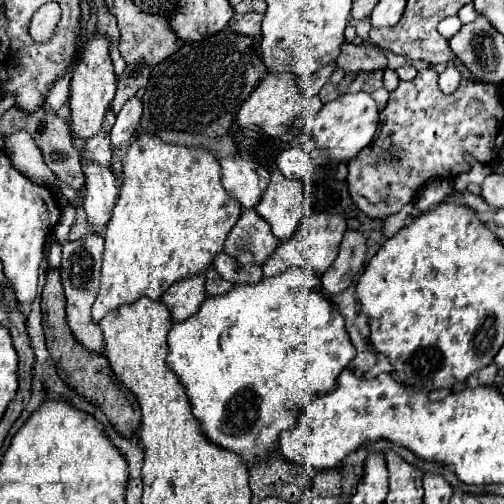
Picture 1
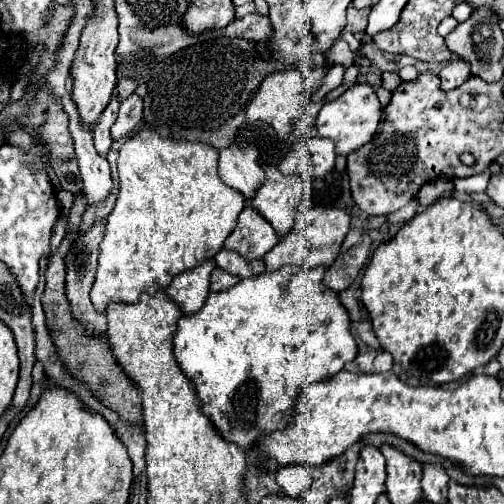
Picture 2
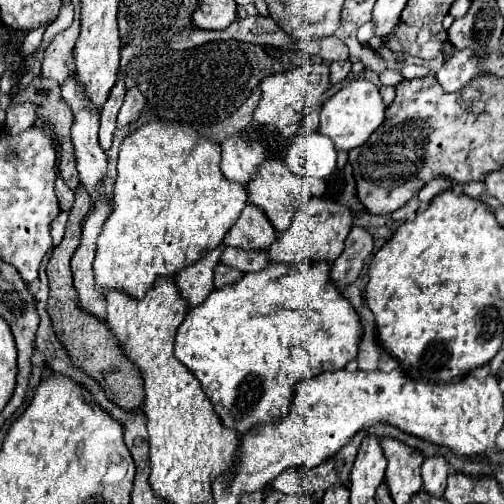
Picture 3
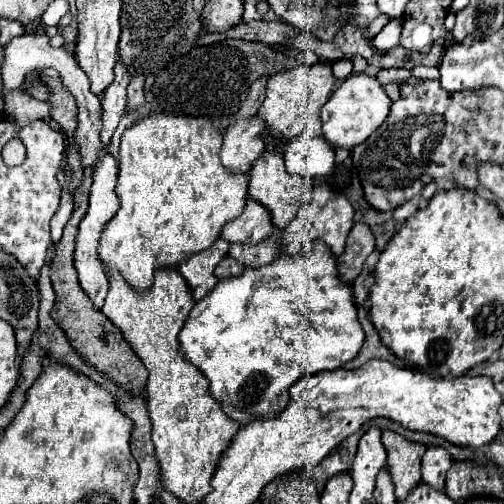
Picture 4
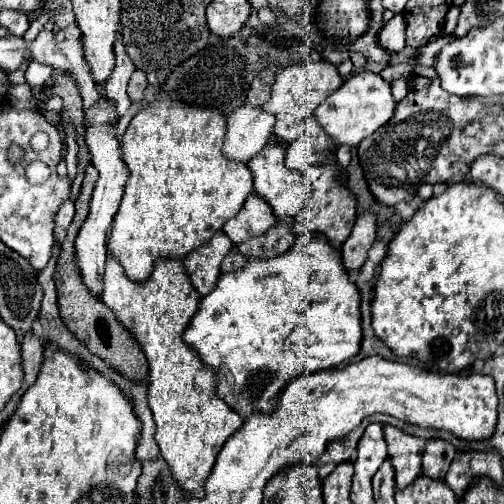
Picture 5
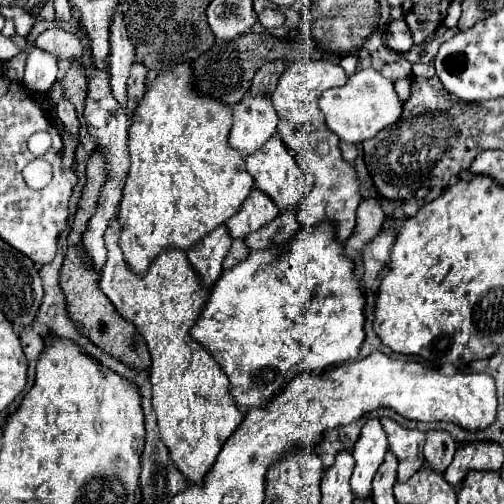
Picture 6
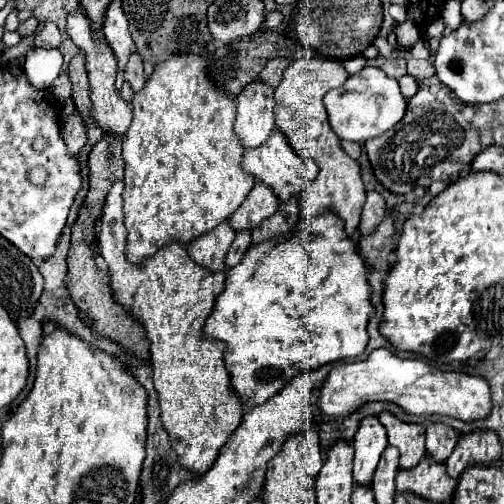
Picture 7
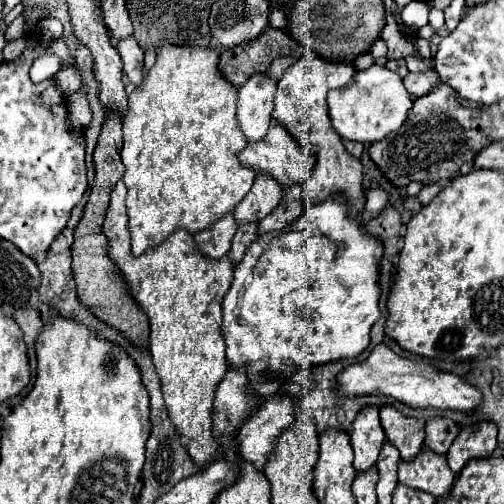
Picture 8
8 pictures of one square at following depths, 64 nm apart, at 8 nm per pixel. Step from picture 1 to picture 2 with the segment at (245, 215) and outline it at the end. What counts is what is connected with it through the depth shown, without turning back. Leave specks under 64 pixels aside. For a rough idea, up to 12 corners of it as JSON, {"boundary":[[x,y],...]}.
{"boundary":[[246,206],[224,248],[262,260],[278,244],[270,222]]}

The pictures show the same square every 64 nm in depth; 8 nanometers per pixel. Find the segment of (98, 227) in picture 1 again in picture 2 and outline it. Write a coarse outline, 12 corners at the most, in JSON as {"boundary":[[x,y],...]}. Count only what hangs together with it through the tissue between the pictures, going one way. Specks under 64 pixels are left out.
{"boundary":[[64,96],[70,134],[84,180],[88,206],[112,192],[108,160],[92,144],[92,130],[80,124],[76,106]]}

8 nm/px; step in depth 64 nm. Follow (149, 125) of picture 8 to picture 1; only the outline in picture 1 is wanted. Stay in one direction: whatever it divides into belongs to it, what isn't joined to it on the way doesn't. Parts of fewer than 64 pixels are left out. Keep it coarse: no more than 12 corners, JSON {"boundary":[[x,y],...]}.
{"boundary":[[140,134],[94,324],[204,272],[242,214],[206,150]]}

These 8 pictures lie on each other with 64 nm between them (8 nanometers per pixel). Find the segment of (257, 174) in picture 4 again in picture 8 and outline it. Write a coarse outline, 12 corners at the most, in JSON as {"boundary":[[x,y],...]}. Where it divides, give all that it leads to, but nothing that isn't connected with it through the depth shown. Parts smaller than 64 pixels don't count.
{"boundary":[[284,126],[248,144],[240,164],[282,188],[304,184],[314,168]]}

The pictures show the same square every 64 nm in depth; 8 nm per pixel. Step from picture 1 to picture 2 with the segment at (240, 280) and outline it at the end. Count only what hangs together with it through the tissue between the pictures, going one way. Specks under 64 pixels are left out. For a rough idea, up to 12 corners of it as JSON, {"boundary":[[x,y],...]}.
{"boundary":[[232,250],[214,258],[216,266],[238,278],[264,272],[262,260],[244,260]]}

